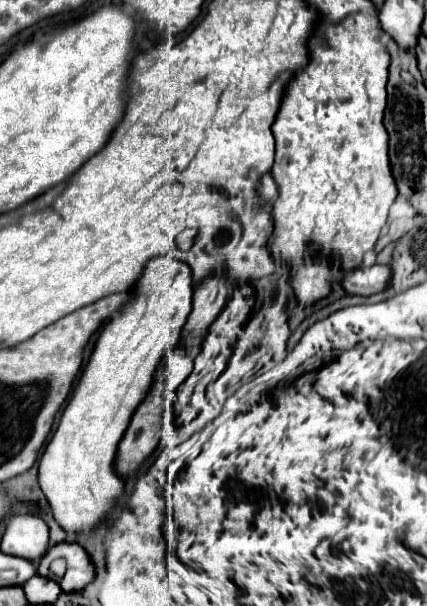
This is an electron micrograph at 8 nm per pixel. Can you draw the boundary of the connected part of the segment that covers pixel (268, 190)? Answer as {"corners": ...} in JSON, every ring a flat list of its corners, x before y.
{"corners":[[265,175,261,179,261,195,267,201,273,201,273,197,277,197,277,183,275,183,275,179,271,175]]}

